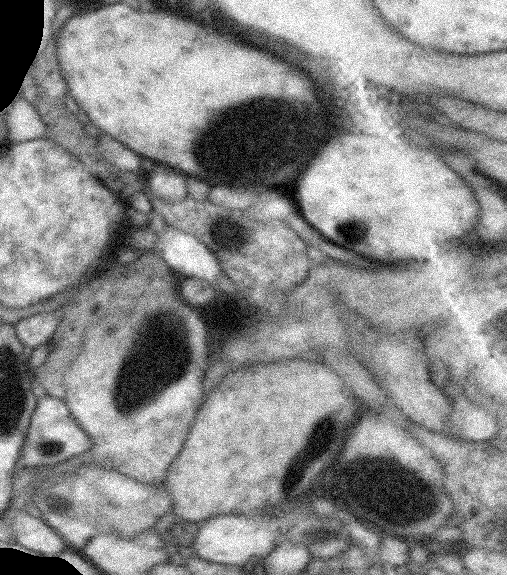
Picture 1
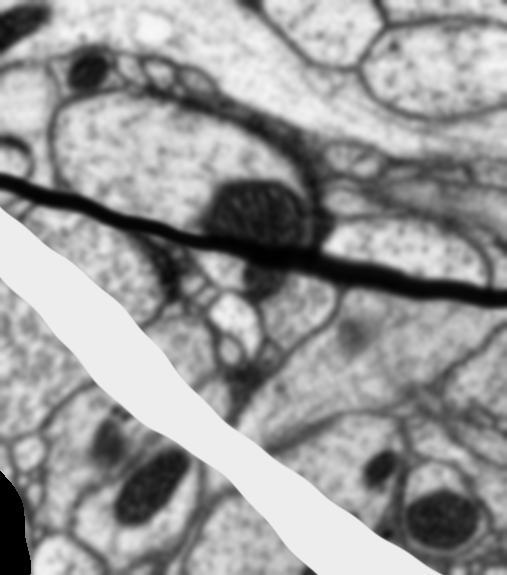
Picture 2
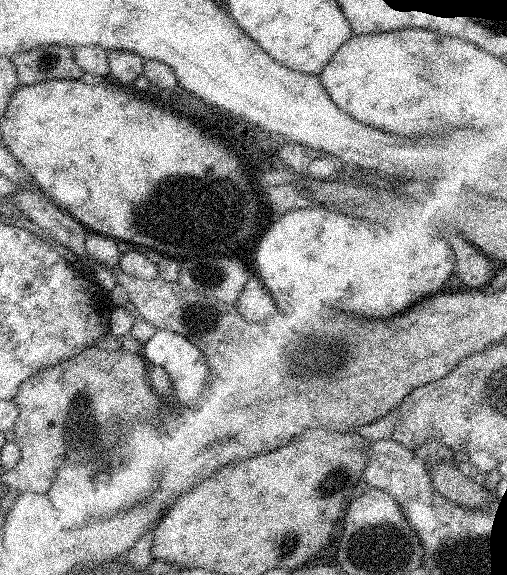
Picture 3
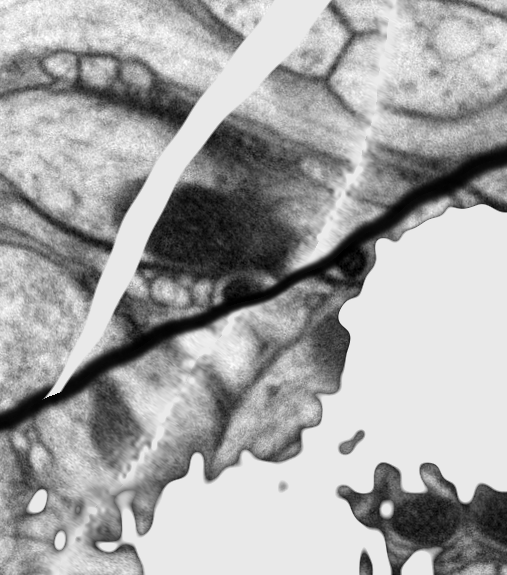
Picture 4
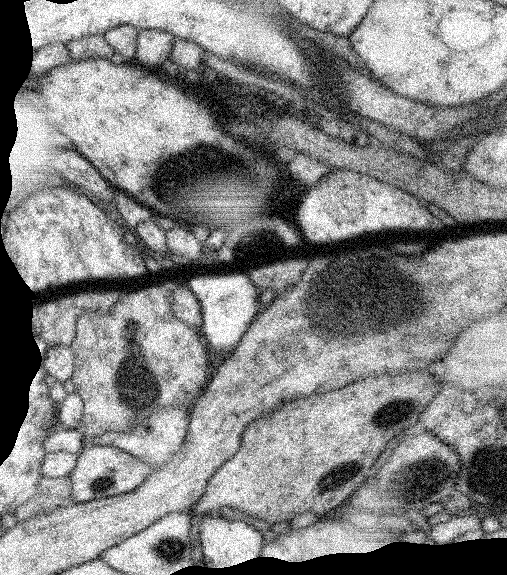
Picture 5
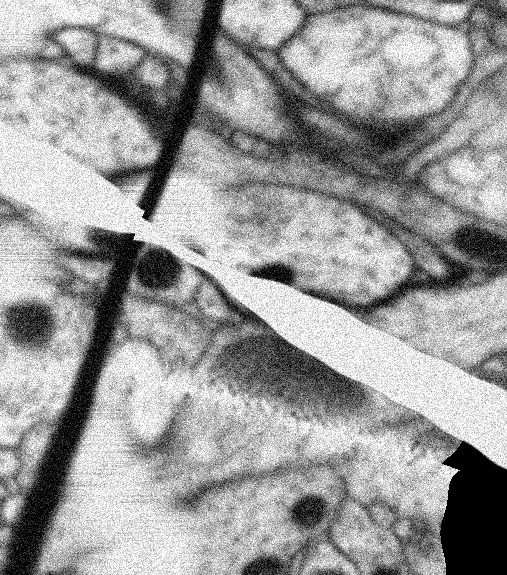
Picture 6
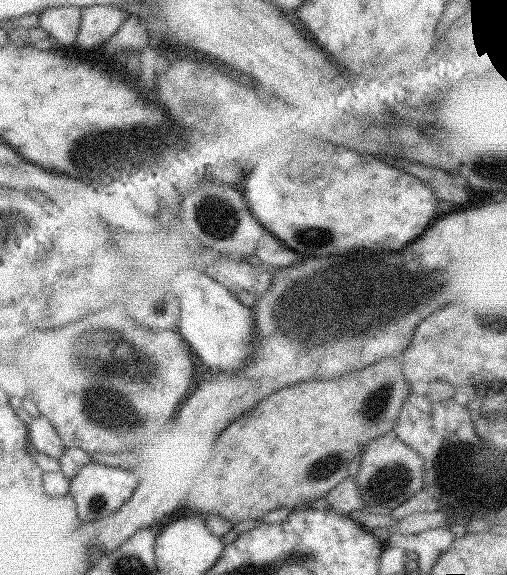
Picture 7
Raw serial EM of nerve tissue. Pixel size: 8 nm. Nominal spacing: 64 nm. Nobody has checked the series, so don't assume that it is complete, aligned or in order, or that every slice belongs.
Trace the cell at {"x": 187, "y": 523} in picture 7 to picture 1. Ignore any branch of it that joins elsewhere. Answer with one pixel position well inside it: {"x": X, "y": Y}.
{"x": 241, "y": 540}

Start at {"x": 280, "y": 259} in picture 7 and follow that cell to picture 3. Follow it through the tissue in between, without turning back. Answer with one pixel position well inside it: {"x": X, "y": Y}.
{"x": 255, "y": 303}

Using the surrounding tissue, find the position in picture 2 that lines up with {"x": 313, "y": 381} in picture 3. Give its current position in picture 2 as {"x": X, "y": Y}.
{"x": 356, "y": 364}

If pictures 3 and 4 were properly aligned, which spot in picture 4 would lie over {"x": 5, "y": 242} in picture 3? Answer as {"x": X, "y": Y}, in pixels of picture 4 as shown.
{"x": 6, "y": 264}

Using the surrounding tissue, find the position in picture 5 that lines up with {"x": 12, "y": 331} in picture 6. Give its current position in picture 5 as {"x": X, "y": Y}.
{"x": 66, "y": 254}

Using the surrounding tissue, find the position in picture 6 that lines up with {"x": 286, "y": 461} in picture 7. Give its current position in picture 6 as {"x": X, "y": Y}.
{"x": 224, "y": 559}

